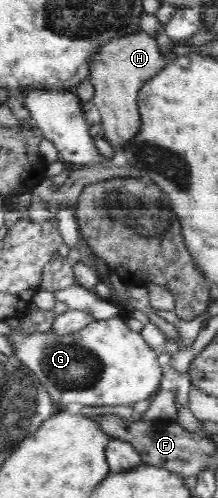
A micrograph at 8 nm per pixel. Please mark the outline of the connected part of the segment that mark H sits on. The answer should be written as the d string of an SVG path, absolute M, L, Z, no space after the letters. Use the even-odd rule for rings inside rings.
M141 31L128 37L115 38L105 45L99 57L91 59L91 75L87 78L93 85L92 102L97 106L102 117L102 135L109 140L109 145L117 151L127 149L133 139L139 135L141 118L138 95L140 90L153 76L167 67L166 58L160 54L159 45L153 36Z

